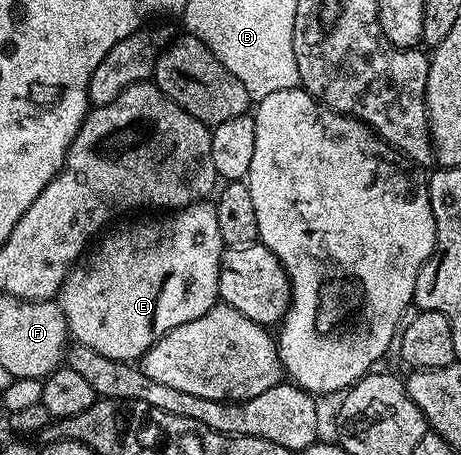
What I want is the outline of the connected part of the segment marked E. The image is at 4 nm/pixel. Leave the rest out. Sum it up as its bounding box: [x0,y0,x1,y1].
[56,200,224,362]

